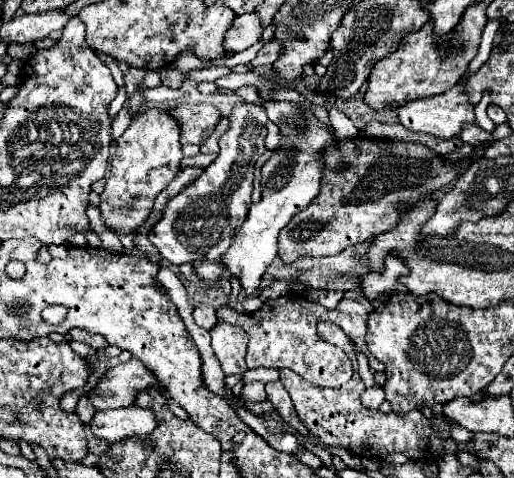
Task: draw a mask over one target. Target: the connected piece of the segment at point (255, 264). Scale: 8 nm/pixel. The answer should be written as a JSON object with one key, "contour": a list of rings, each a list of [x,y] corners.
{"contour":[[[267,101],[265,109],[269,121],[279,127],[285,139],[281,139],[277,155],[273,155],[261,169],[261,201],[251,205],[245,223],[233,239],[233,245],[223,255],[227,269],[239,277],[243,285],[243,295],[253,295],[259,289],[261,275],[277,257],[279,231],[289,223],[295,213],[305,209],[317,197],[325,165],[323,153],[329,145],[333,145],[331,125],[327,121],[319,121],[311,109],[293,101]]]}

